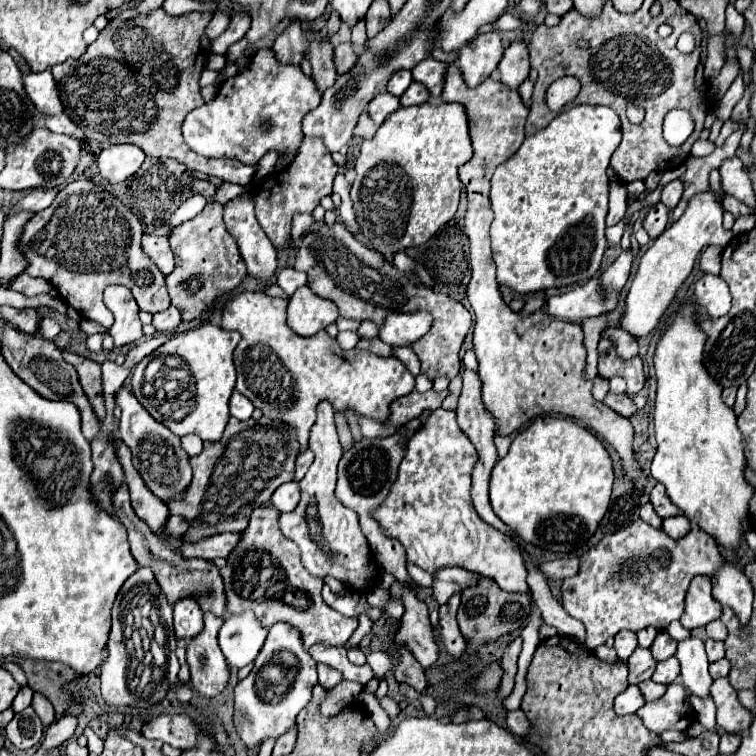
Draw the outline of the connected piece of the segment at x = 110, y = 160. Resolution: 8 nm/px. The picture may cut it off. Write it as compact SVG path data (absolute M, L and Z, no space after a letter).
M112 145L98 155L98 169L110 183L120 183L140 169L144 157L136 145Z

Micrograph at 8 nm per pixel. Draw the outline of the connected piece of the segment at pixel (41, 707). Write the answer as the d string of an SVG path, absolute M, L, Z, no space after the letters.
M34 692L31 706L44 726L49 726L55 720L53 705L40 692Z

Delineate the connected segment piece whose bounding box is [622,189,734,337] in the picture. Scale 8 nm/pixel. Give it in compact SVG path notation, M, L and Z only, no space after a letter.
M706 189L704 193L696 193L684 211L684 215L672 223L670 229L666 229L654 243L652 247L642 255L638 273L632 281L632 287L628 291L626 299L626 313L622 317L622 329L628 331L634 337L648 335L660 321L662 313L668 309L672 303L678 287L686 281L690 275L694 261L698 253L708 247L708 245L720 245L726 247L734 237L732 230L723 227L724 209L722 209L722 199L724 191L716 193L712 189Z

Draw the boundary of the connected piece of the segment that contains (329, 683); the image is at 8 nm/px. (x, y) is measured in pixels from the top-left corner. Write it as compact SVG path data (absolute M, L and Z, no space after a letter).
M316 665L316 669L318 669L318 683L324 687L324 689L330 689L330 687L334 687L334 685L338 685L340 681L342 681L342 675L340 675L340 671L336 671L334 667L328 667L328 665Z

